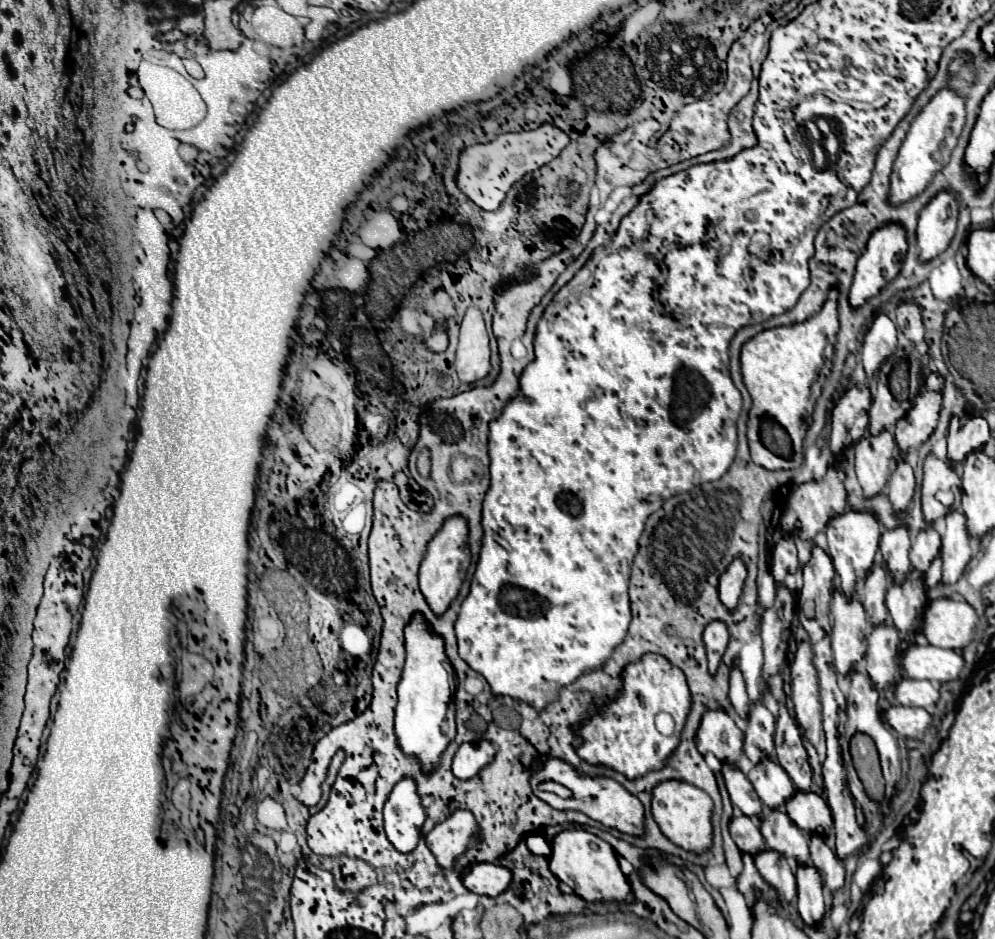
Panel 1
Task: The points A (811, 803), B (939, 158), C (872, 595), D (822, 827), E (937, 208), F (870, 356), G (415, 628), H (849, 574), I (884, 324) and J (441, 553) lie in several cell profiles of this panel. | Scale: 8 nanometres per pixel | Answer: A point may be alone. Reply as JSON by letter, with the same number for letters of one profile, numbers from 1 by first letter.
{"A":1,"B":2,"C":3,"D":1,"E":4,"F":5,"G":6,"H":7,"I":5,"J":8}

